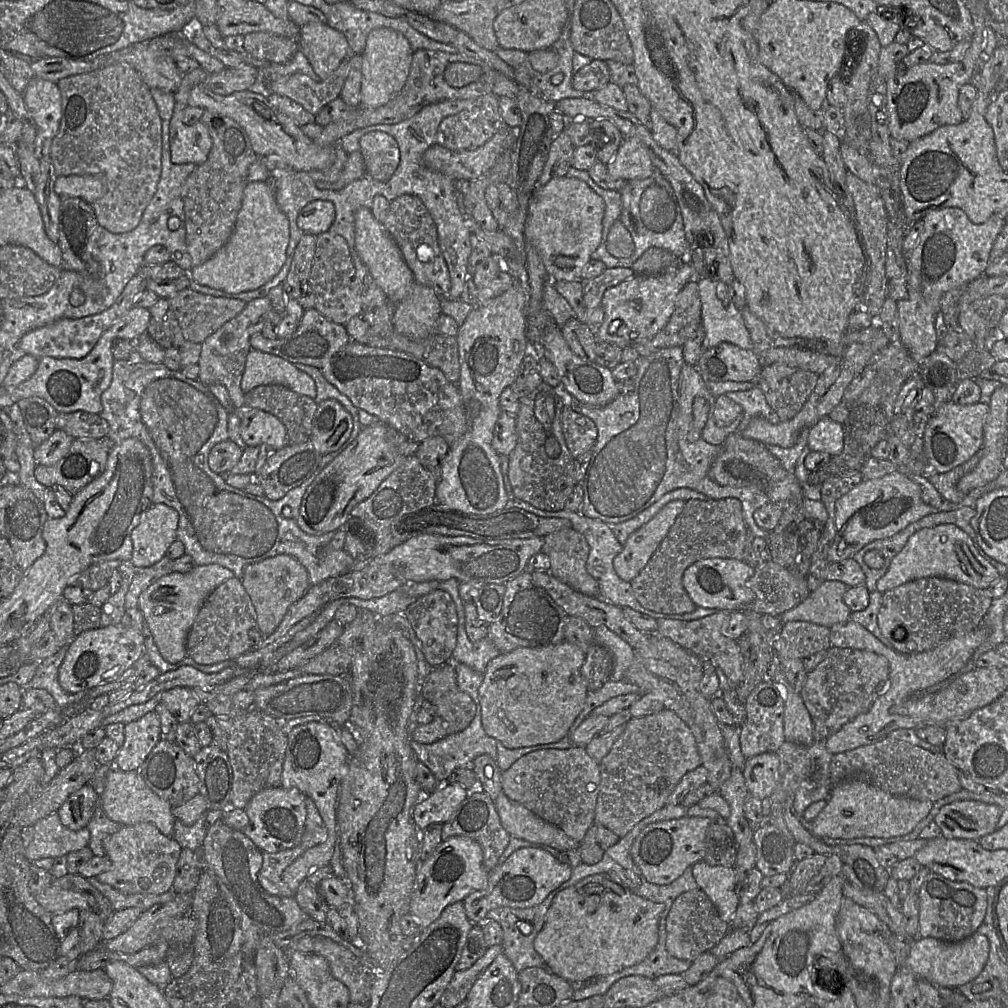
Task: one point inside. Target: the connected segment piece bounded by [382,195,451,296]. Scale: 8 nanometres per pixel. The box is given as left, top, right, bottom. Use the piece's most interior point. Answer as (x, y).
(408, 221)

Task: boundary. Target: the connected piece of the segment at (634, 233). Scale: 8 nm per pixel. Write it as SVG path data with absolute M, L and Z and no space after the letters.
M655 171L644 179L634 179L627 182L619 190L621 194L622 210L620 220L629 230L635 249L627 258L617 258L603 254L607 240L602 240L598 248L591 254L592 260L602 261L606 268L631 267L633 263L650 247L659 247L671 252L679 259L689 255L689 244L686 239L682 212L669 181L659 172Z

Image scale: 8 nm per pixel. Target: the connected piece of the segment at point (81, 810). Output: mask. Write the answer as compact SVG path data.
M85 784L72 793L57 811L61 823L74 831L87 827L99 805L99 796L91 784Z

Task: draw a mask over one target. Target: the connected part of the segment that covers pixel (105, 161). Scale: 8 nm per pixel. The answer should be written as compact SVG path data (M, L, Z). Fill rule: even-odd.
M120 63L62 78L56 84L61 94L62 115L50 157L57 177L103 175L106 192L90 204L96 222L115 234L133 230L154 195L161 174L162 122L150 88L135 69Z

